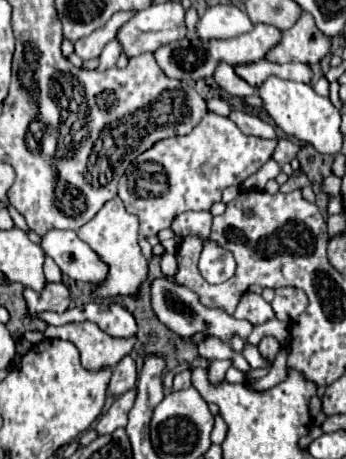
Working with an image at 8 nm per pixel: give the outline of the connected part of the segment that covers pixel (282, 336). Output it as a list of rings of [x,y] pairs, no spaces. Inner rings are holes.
[[[278,318],[266,320],[262,326],[254,326],[252,334],[248,336],[248,342],[252,342],[256,346],[264,336],[274,336],[280,344],[284,344],[290,340],[290,328],[286,322],[280,322]]]

